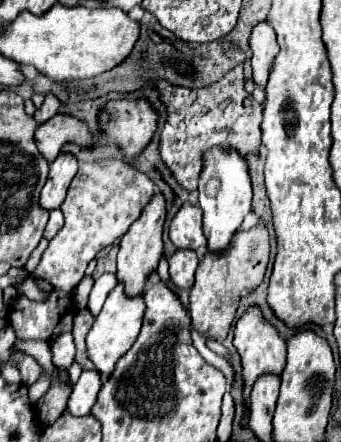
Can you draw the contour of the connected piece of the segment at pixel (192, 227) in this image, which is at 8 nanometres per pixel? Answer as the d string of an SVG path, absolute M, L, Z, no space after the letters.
M184 203L170 221L170 239L178 249L200 249L206 245L202 233L202 211L198 205Z

